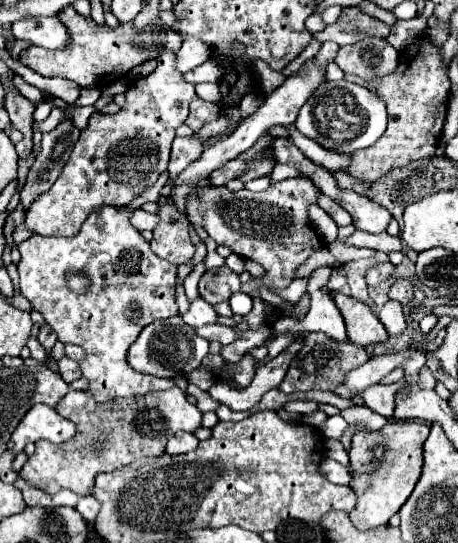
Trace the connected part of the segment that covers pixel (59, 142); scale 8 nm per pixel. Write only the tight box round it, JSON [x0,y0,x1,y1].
[21,119,79,209]

